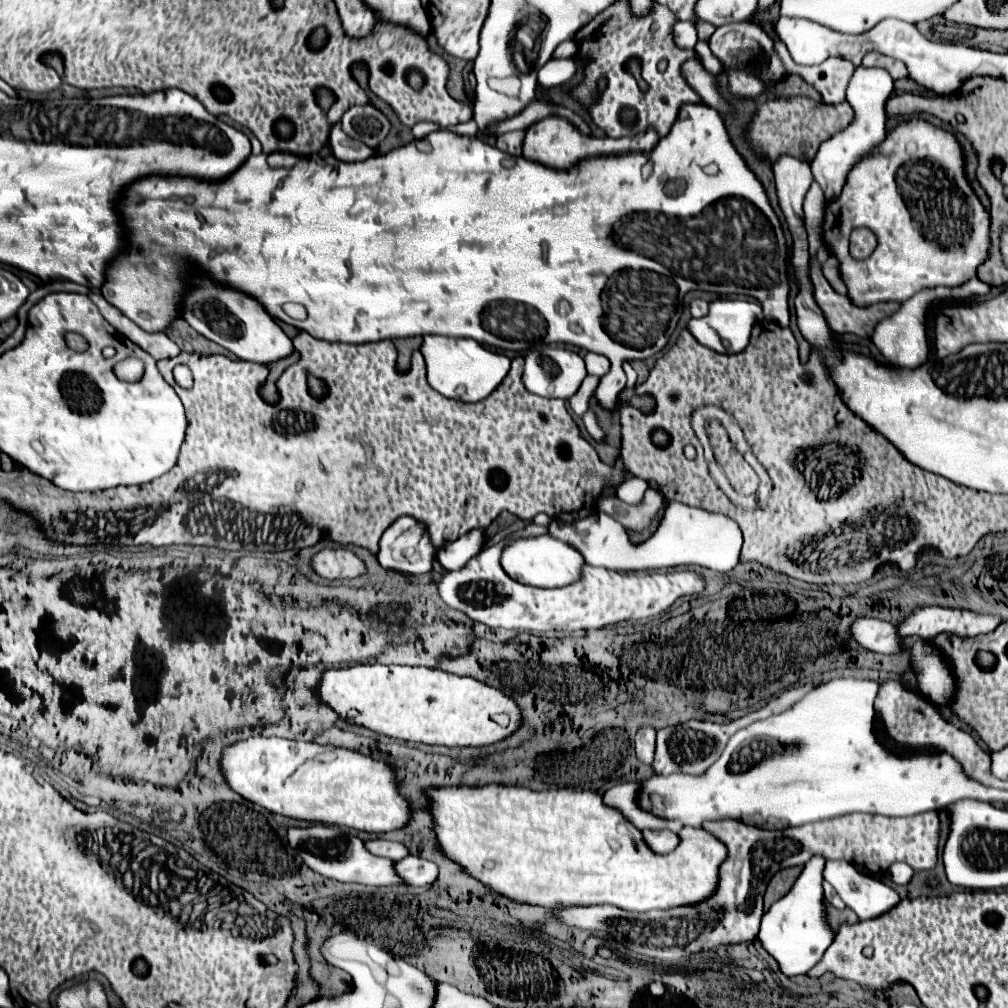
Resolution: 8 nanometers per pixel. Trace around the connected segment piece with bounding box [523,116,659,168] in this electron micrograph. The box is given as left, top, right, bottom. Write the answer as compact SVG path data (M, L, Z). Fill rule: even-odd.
M547 118L539 124L533 124L527 132L525 132L525 142L523 142L523 156L527 156L529 160L541 162L545 166L551 168L571 168L571 164L575 164L575 160L583 160L583 156L597 156L597 154L625 154L625 152L647 152L651 150L655 144L659 142L659 134L655 128L647 128L635 136L625 136L625 138L593 138L593 136L585 136L579 130L573 128L573 124L569 124L563 118Z

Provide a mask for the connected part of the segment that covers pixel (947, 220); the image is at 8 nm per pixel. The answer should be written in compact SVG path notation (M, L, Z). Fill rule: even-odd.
M913 118L901 120L891 128L885 140L851 168L839 198L825 202L821 238L827 250L835 254L841 280L847 286L847 296L855 306L865 308L879 302L905 304L925 288L959 288L977 276L991 248L991 214L983 208L967 180L965 154L957 136L927 120ZM859 226L871 228L877 236L877 248L865 260L853 260L849 254L849 234Z

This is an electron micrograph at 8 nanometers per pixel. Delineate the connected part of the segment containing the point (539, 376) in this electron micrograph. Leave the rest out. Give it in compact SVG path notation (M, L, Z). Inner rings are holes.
M541 346L533 348L525 354L525 370L523 370L523 384L529 392L545 398L561 398L567 400L571 398L577 388L581 386L583 378L587 376L585 362L579 354L565 350L565 348L551 348L551 346Z

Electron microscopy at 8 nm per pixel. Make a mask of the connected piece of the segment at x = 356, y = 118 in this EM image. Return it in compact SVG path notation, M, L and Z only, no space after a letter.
M351 106L341 118L341 128L347 136L377 146L389 134L391 124L375 106Z

